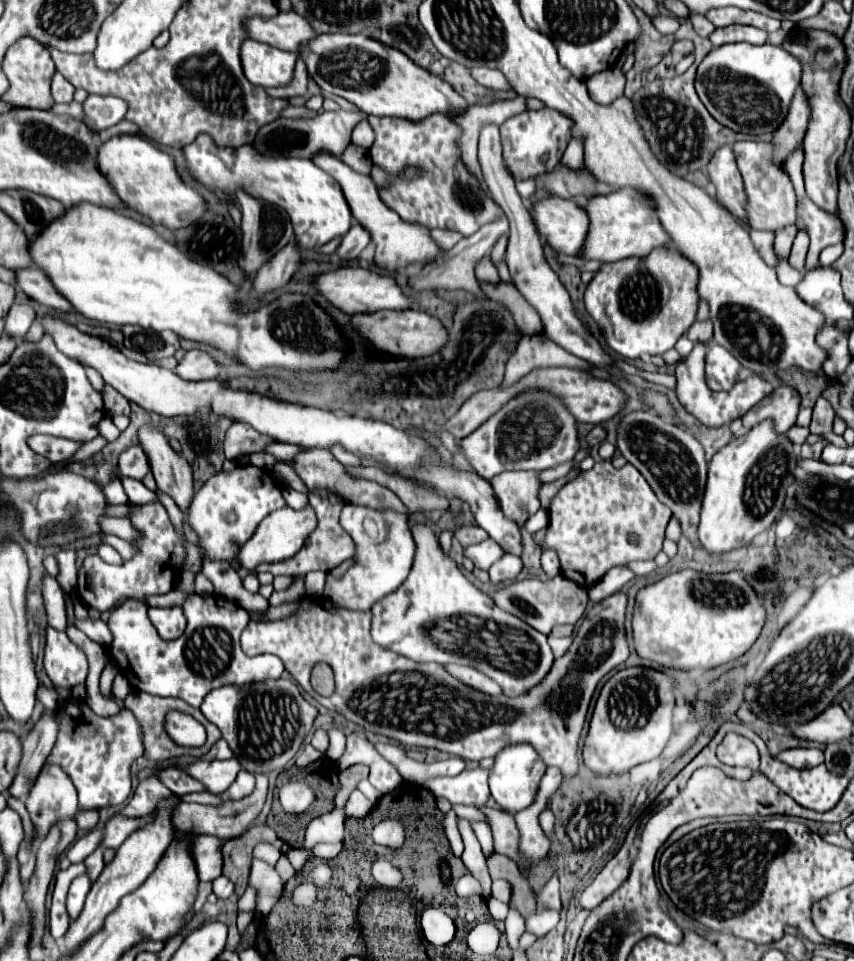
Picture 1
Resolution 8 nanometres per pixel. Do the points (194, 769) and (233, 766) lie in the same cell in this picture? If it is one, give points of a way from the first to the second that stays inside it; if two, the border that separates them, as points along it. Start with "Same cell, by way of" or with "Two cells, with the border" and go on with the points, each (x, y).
Same cell, by way of (204, 771)

